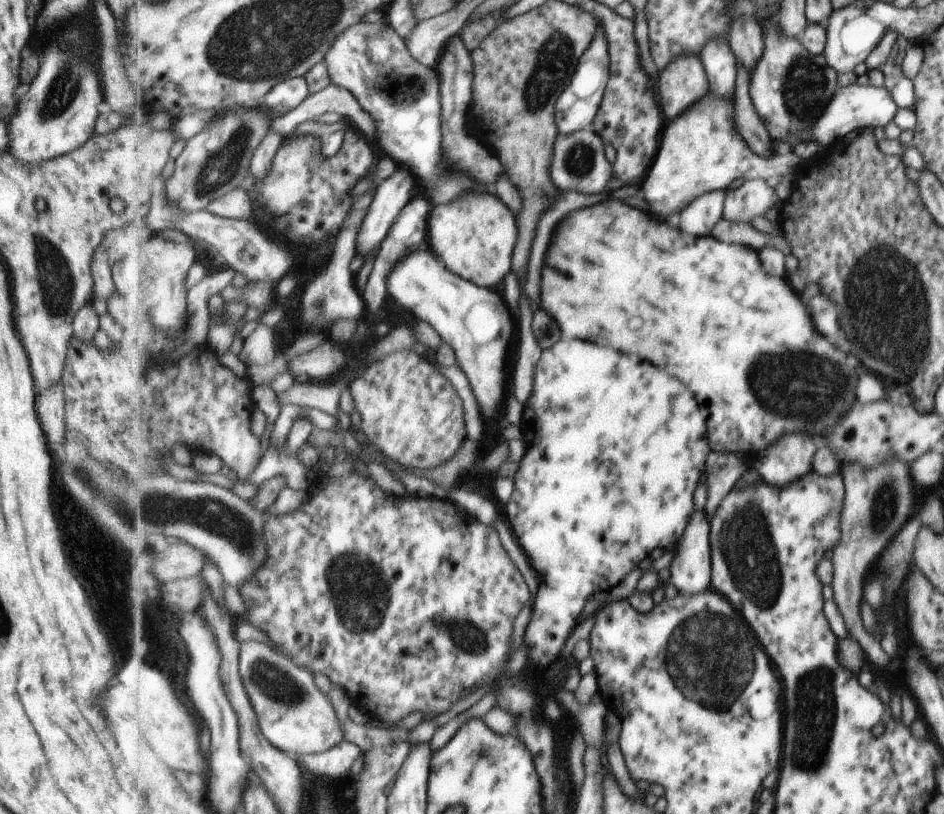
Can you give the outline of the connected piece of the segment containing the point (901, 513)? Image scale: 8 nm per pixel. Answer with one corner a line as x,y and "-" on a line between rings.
887,458
872,469
865,469
859,463
849,463
841,468
840,475
844,481
844,506
840,516
841,542
833,547
830,558
832,599
841,615
846,634
860,644
869,667
883,670
889,664
890,657
881,652
879,638
871,636
861,626
858,604
863,599
863,570
867,568
867,562
873,562
879,556
889,538
895,538
895,534
901,530
901,524
911,514
911,476
907,476
907,468
895,458

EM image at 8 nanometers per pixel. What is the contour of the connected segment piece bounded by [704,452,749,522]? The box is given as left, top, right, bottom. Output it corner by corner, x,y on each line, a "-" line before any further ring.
713,452
709,454
709,466
706,466
704,474
706,475
706,483
708,486
708,501
706,504
706,512
708,519
712,521
712,516
717,507
723,502
724,498
730,493
730,490
737,486
738,480
749,470
742,454
739,452

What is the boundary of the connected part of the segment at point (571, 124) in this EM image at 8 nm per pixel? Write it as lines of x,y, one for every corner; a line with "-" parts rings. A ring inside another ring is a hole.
599,25
596,28
592,44
580,57
572,81
566,86
566,89
556,102
556,121
561,135
590,128
594,123
594,118
599,112
610,81
610,64
610,44
606,29

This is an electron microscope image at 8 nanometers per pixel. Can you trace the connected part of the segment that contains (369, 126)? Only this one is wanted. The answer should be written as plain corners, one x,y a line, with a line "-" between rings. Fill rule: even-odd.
333,84
318,93
311,93
301,106
285,113
272,126
285,138
291,135
293,130
297,130
299,124
313,120
315,116
319,116
323,112
338,113
347,121
352,122
359,131
365,132
365,135
375,136
375,132
377,132
375,120
371,120
371,115
363,110
353,93

